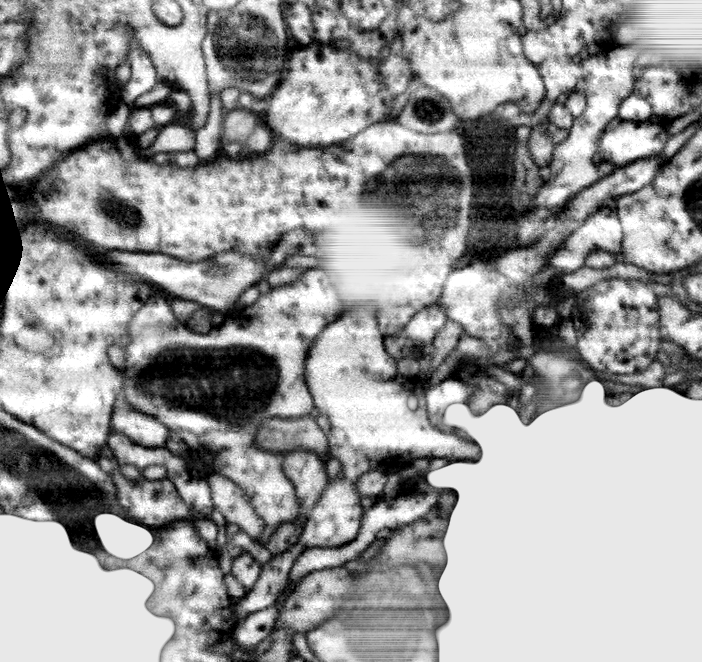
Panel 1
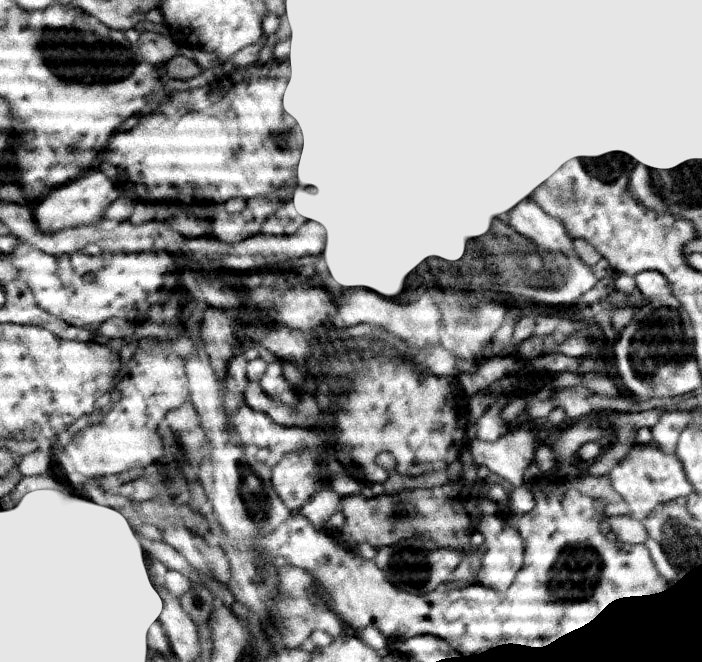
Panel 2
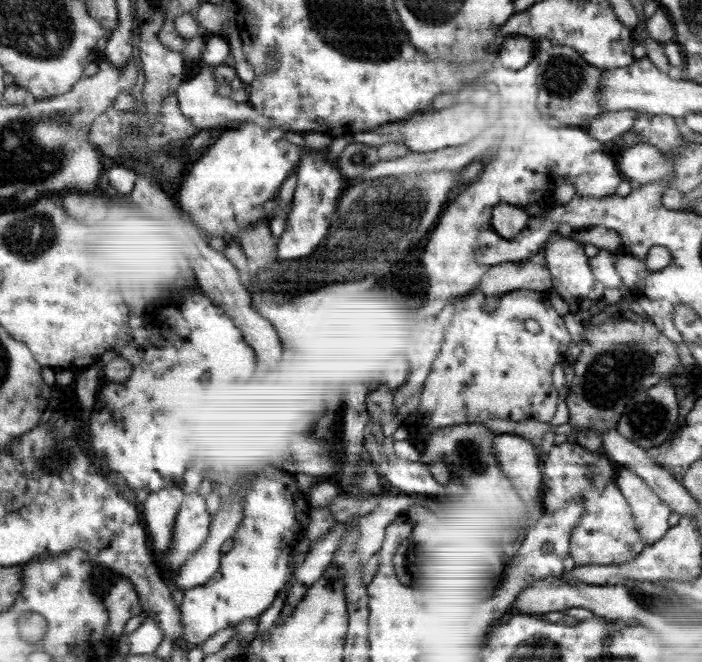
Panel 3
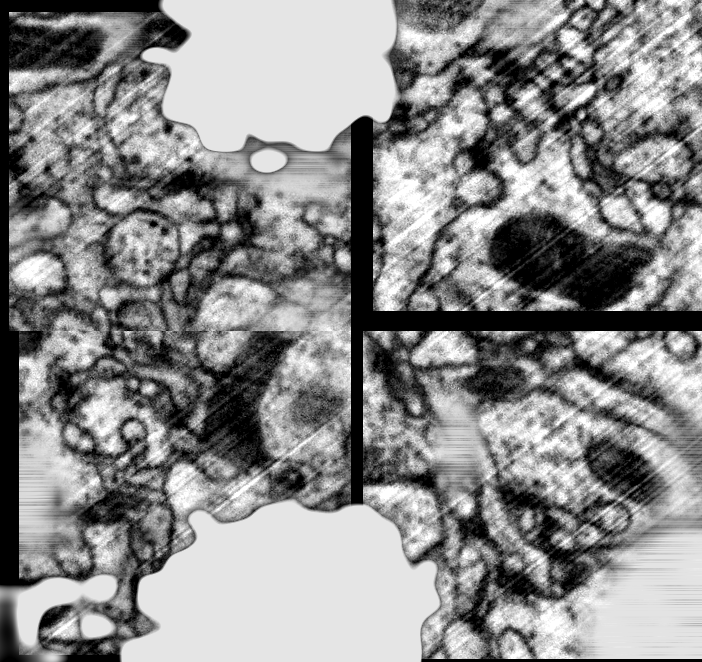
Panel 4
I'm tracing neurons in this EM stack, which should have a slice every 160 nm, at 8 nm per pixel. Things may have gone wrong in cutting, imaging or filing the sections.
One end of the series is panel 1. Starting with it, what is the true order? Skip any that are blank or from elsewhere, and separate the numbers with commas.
1, 4, 3, 2

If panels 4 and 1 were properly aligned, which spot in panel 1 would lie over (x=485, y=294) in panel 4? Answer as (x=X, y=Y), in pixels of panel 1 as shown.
(x=273, y=330)

